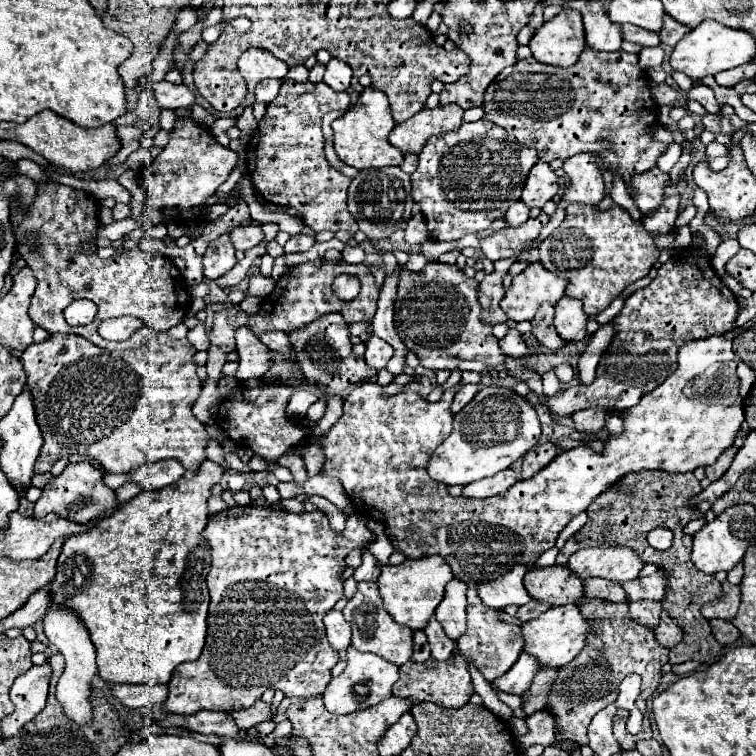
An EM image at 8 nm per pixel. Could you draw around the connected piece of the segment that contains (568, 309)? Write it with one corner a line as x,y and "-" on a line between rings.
564,296
560,300
560,304
556,306
556,314
554,314
554,326
556,326
558,334
566,342
586,340
586,336
588,336
586,322
588,322
588,316
582,310
582,302
576,298

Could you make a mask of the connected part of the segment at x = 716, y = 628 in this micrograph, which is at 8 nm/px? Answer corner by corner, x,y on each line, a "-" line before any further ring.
712,618
712,620
710,620
710,626
712,626
714,638
716,638
720,644
724,644
724,646
734,644
736,638
740,636
738,628
736,628
732,622
726,622
726,620
720,620
720,618

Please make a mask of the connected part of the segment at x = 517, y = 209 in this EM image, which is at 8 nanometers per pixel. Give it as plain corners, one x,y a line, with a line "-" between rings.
516,200
510,208
508,208
508,212
506,212
506,216
504,216
508,222
512,222
512,224
522,224
522,222
526,222
528,218
530,218
530,208
522,202
522,200

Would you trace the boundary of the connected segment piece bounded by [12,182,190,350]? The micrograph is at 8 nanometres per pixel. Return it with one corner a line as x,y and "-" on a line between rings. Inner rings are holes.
56,182
54,186
44,184
38,188
34,204
30,208
22,210
18,208
18,204
14,204
12,224
16,232
16,250
32,268
34,278
38,280
30,304
30,318
36,322
36,326
42,326
50,334
80,334
102,348
128,350
154,338
158,332
166,332
168,328
180,324
186,316
190,294
184,278
180,286
182,272
170,262
170,258
158,252
148,254
142,248
132,248
124,250
118,256
102,260
98,254
80,250
78,244
96,234
98,228
98,202
94,196
88,196
82,190
60,186
-
80,298
90,298
94,304
98,304
96,320
136,316
144,320
146,328
136,330
124,342
108,342
98,334
100,324
70,326
66,324
62,312
68,304

